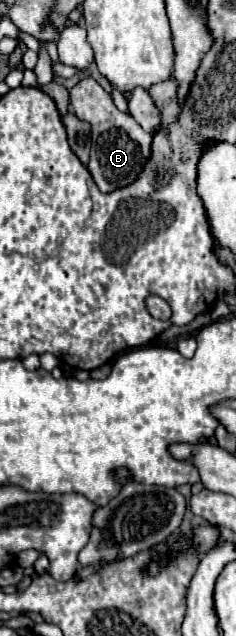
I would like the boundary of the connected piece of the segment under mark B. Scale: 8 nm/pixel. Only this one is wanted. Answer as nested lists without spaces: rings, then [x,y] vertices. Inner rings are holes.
[[[92,77],[80,79],[70,89],[70,107],[80,119],[92,125],[92,153],[88,161],[88,171],[94,177],[100,191],[110,193],[118,187],[132,183],[136,175],[142,171],[146,159],[150,157],[152,135],[146,133],[132,115],[118,111],[110,95]]]

